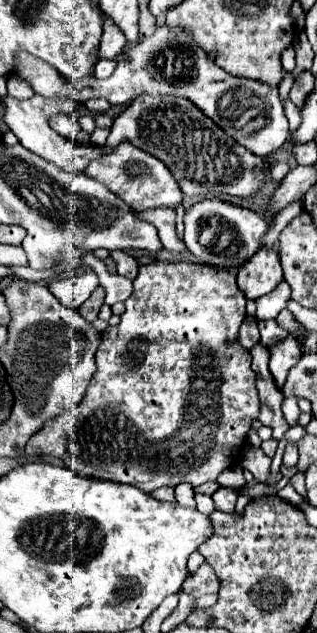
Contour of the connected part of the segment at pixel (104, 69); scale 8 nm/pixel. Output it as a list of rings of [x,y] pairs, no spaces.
[[[101,59],[97,65],[95,65],[95,77],[97,79],[105,79],[109,77],[109,73],[113,73],[113,67],[117,65],[117,61],[113,59]]]

